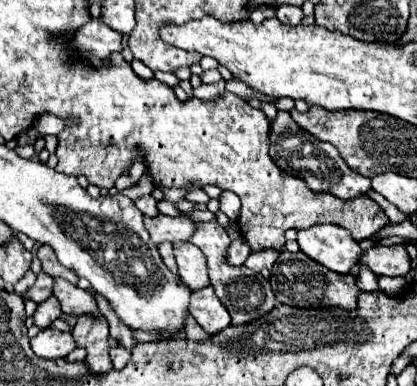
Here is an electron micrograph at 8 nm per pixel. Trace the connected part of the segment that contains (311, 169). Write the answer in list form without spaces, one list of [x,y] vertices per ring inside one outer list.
[[[279,111],[277,117],[271,121],[269,139],[271,139],[269,155],[277,163],[277,167],[287,171],[289,175],[301,177],[313,191],[327,191],[341,199],[353,199],[359,195],[367,195],[367,191],[371,189],[371,181],[351,171],[331,143],[323,143],[311,133],[303,131],[287,111]]]

